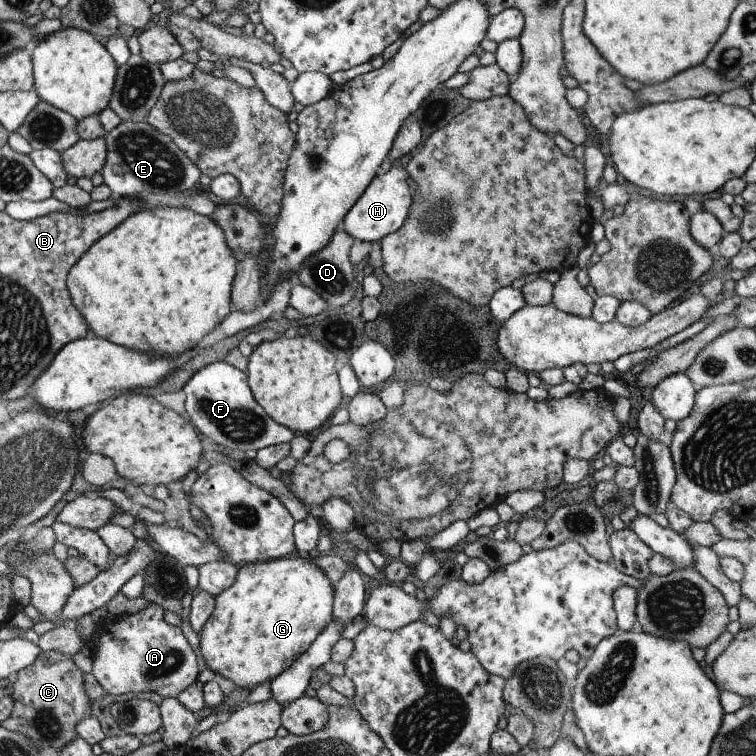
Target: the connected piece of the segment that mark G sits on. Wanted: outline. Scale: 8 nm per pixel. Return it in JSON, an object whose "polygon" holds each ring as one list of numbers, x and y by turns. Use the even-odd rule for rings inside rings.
{"polygon":[[303,554,240,566,230,588,216,598,216,608,199,632,199,649,207,668,240,688,255,687,274,680,308,650,333,616,334,587,323,573]]}

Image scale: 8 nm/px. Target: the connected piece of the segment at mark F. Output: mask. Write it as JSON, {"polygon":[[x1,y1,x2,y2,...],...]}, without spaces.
{"polygon":[[225,360,202,367,182,389,186,393,185,409,194,426,217,445,245,453,289,443,295,435,290,427,277,423,257,402,249,386,249,375]]}

